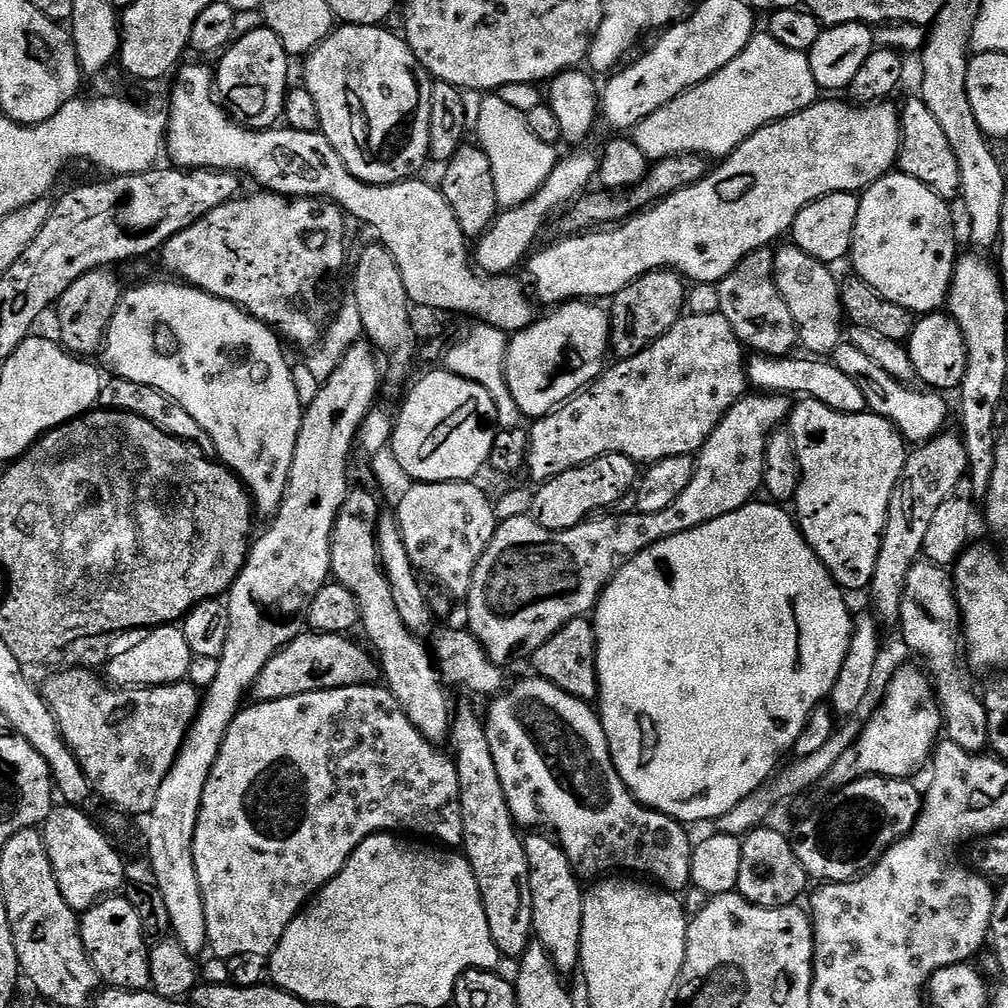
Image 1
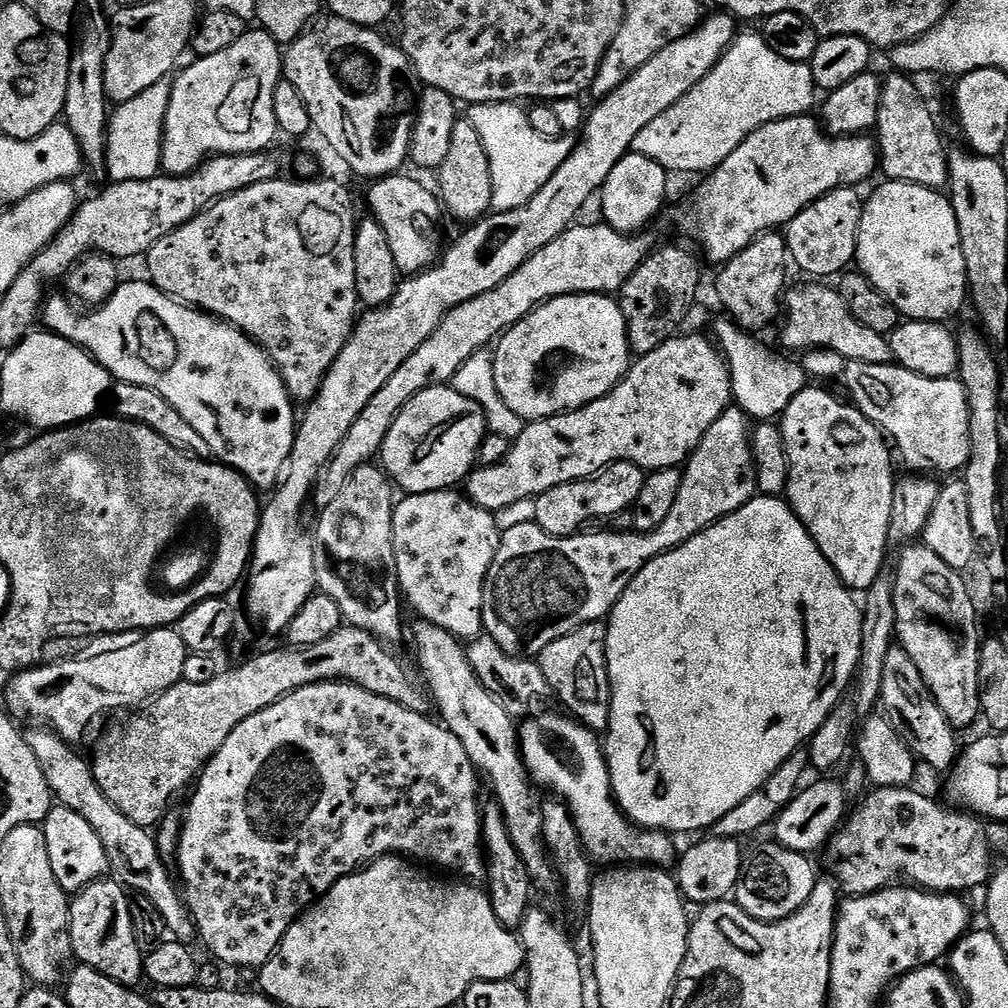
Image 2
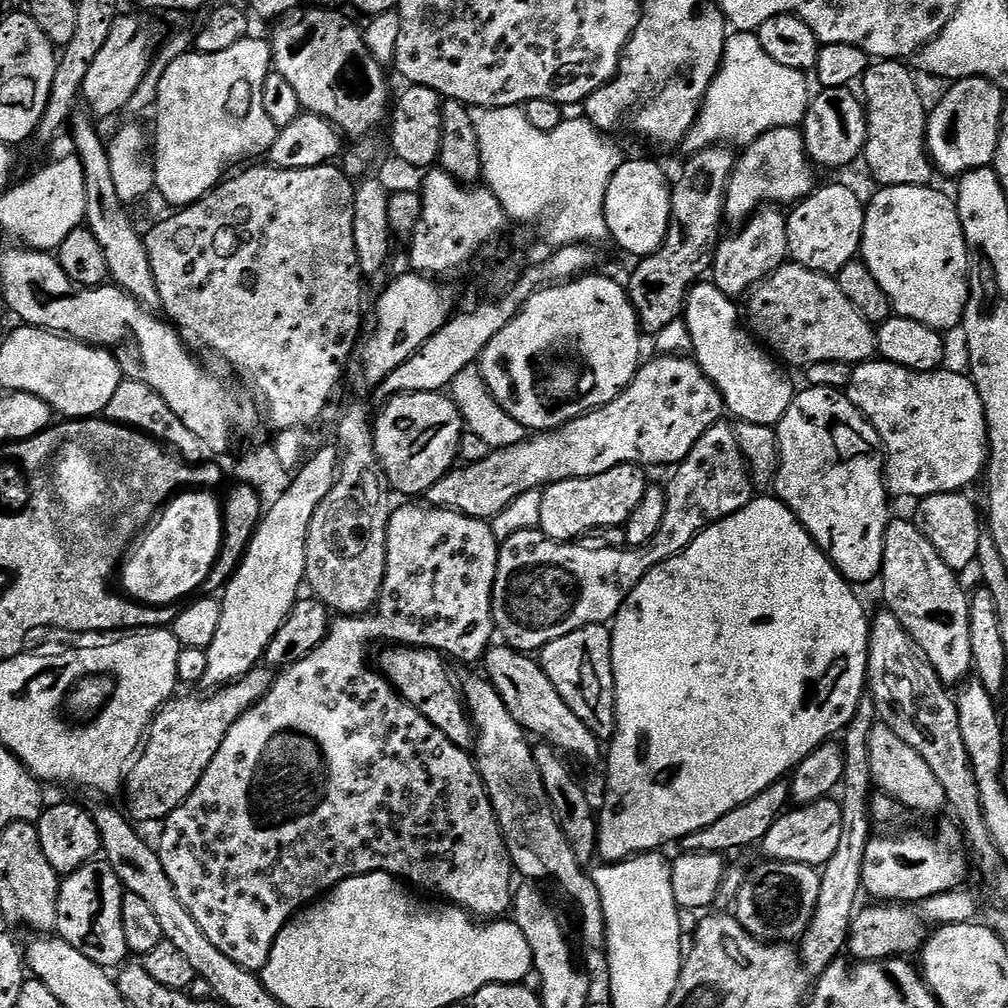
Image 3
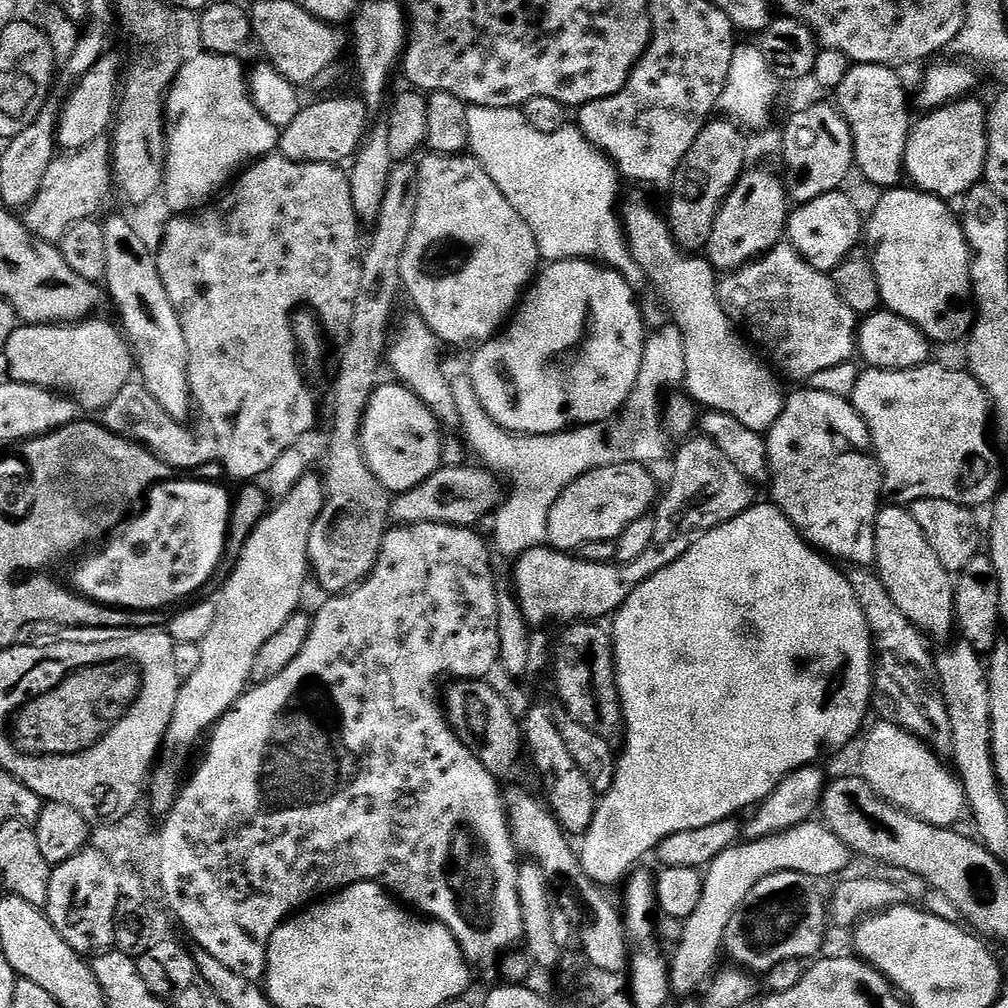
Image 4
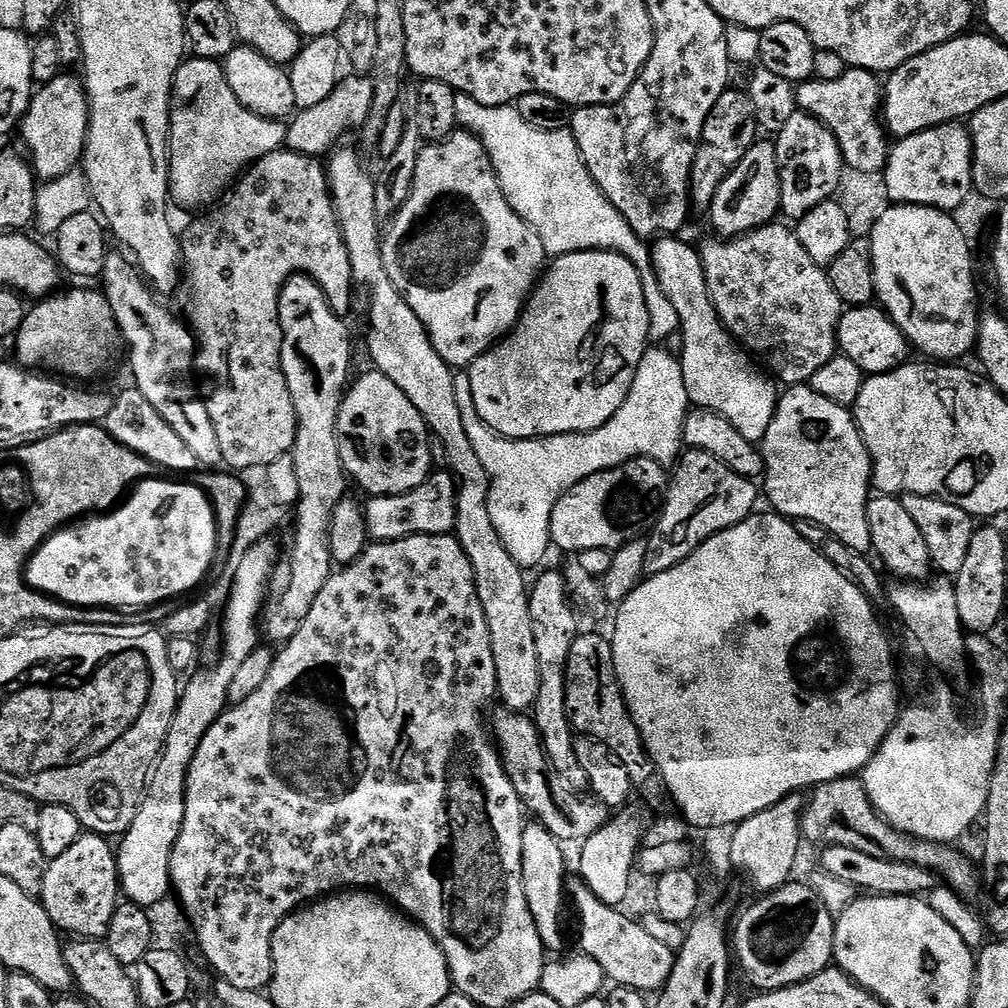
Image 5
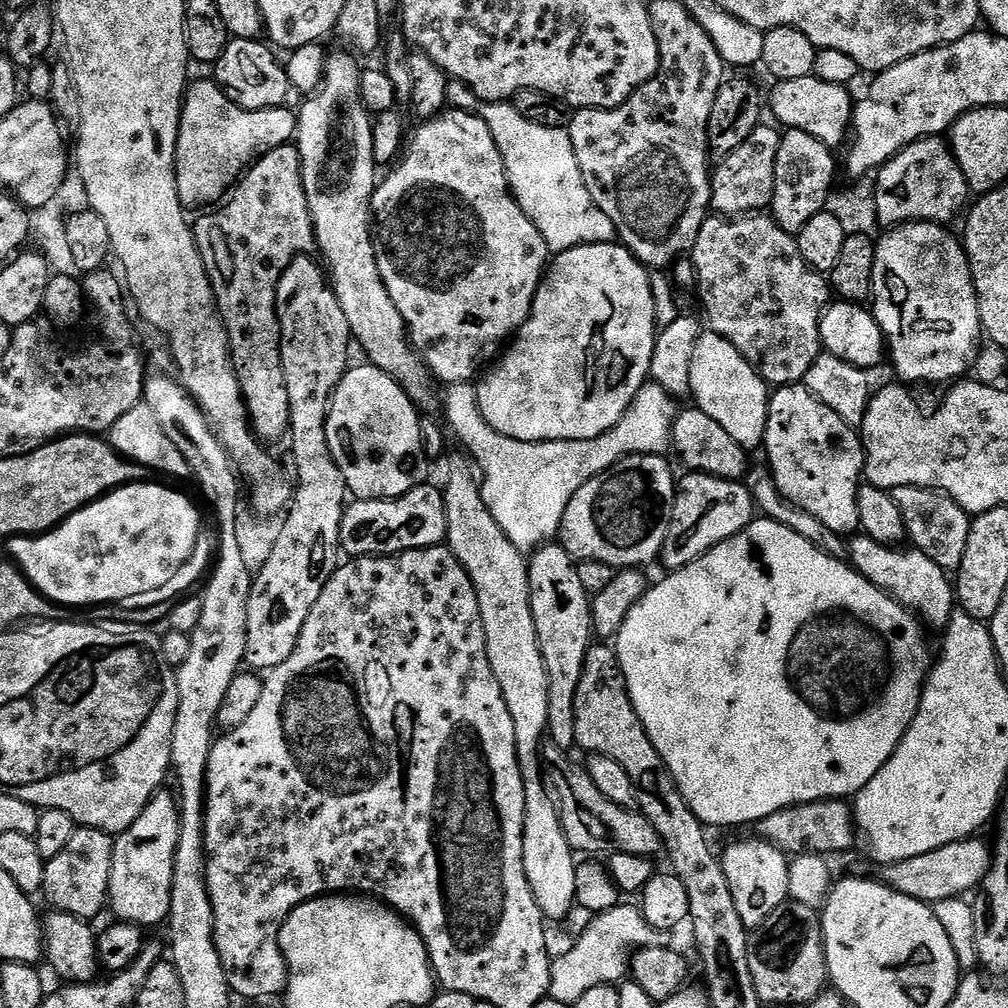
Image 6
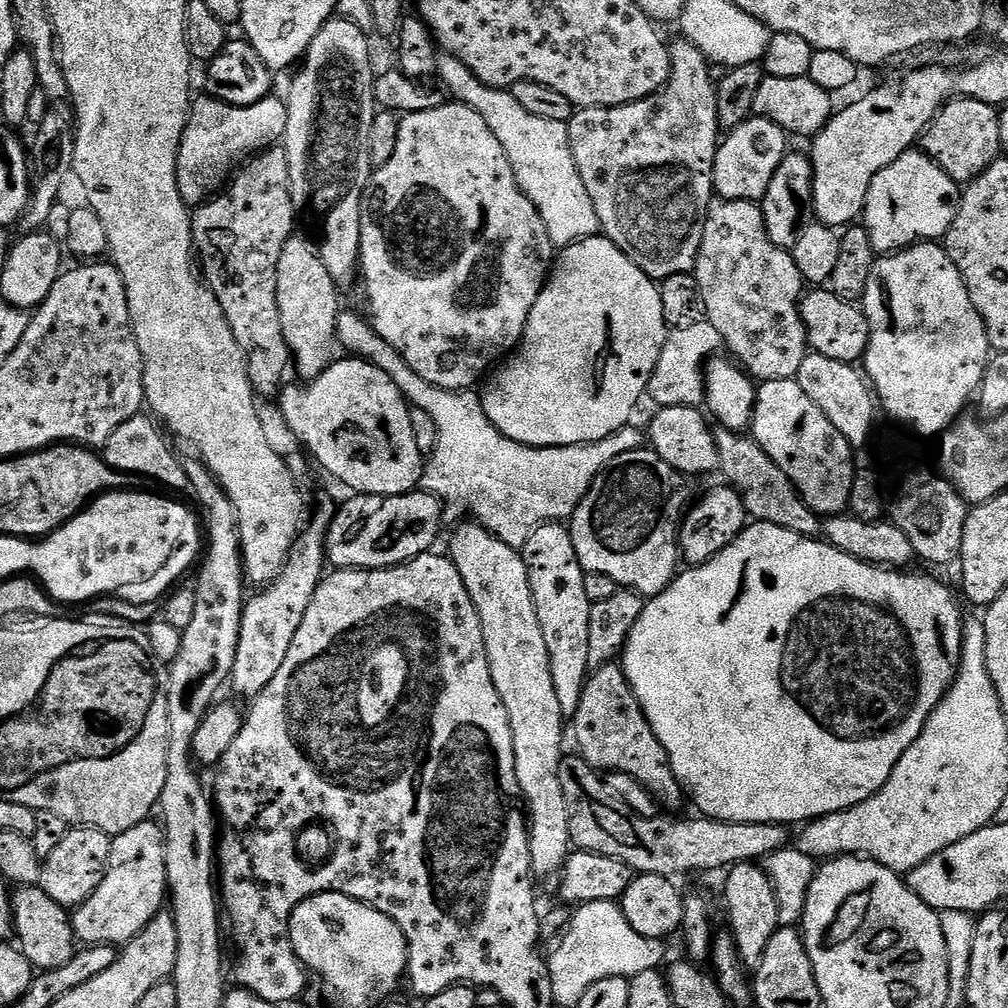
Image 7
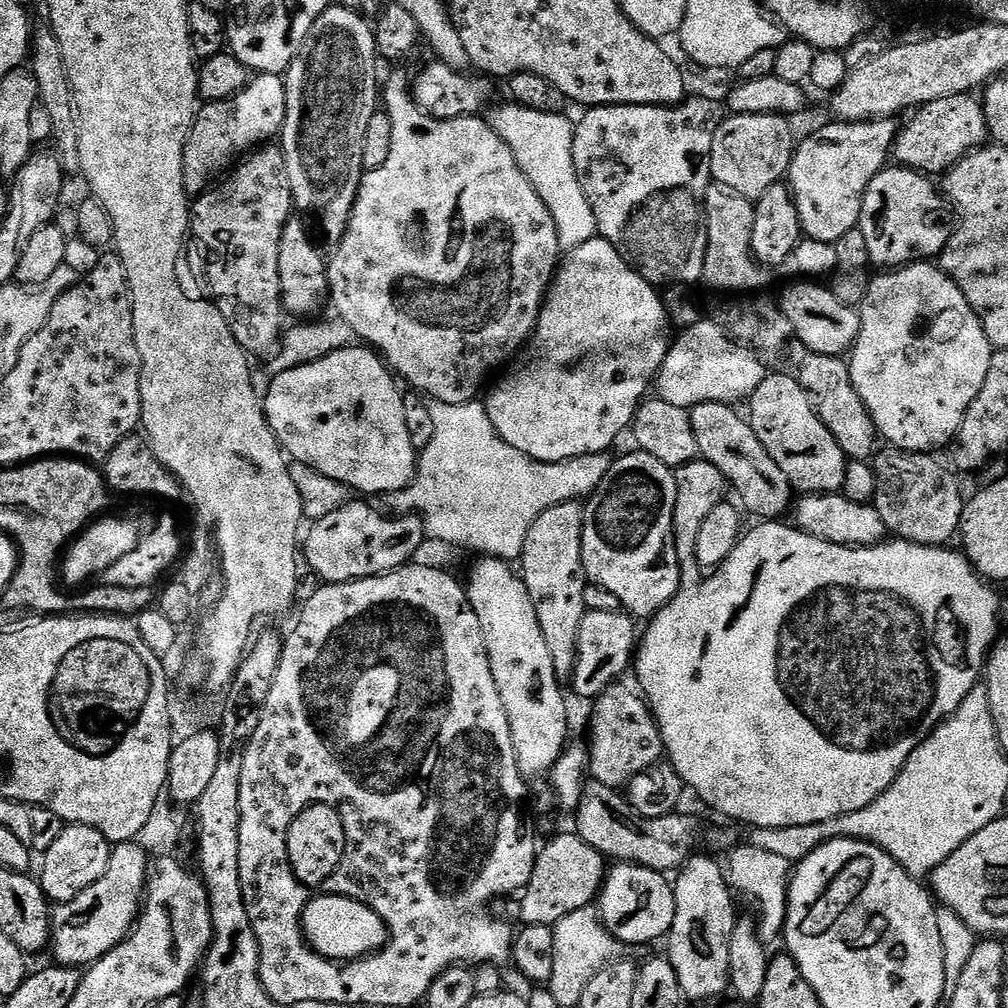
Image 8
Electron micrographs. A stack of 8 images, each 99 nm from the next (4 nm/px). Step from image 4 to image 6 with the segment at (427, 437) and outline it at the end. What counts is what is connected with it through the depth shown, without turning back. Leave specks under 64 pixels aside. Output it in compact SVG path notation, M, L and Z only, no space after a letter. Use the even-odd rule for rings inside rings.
M361 362L360 365L349 367L345 372L340 385L336 388L336 393L332 396L332 405L328 408L326 418L326 442L330 442L330 454L334 454L334 462L338 462L338 470L342 470L342 478L346 482L349 493L357 500L395 500L396 497L406 494L411 488L416 488L429 479L428 467L430 461L424 455L424 443L422 442L422 430L420 429L421 413L418 411L412 399L405 394L402 386L390 374L378 370L372 364Z

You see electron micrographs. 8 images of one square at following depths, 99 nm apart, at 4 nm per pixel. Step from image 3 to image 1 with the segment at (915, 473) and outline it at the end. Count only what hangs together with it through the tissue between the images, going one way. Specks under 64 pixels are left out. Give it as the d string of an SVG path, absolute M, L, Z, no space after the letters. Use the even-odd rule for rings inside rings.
M841 342L831 352L830 360L836 364L838 370L842 370L847 377L852 378L858 384L868 403L867 411L890 421L899 430L905 441L919 446L925 440L933 440L935 436L939 436L941 432L945 431L947 424L944 423L948 420L948 404L944 401L947 399L939 391L920 390L924 392L915 392L912 386L905 381L890 378L890 374L886 374L886 370L882 370L882 366L875 364L851 342Z

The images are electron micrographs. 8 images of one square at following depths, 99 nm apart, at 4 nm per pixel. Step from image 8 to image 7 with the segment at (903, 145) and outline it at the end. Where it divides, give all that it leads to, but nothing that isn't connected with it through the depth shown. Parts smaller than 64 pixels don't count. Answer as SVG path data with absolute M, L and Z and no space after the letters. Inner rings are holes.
M961 96L949 100L920 137L918 144L922 151L950 178L954 183L966 186L974 178L978 178L996 160L1001 159L1000 114L997 105L971 100Z

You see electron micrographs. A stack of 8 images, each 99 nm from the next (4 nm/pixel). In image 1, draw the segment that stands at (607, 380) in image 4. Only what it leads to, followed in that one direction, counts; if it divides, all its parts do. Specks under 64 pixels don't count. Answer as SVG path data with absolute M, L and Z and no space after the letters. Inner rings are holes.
M569 302L551 309L549 316L541 315L533 320L532 325L515 333L509 339L506 354L506 382L514 402L518 402L521 417L539 418L548 416L560 405L572 399L578 392L583 392L605 371L604 359L610 356L610 316L607 311L595 308L592 302Z

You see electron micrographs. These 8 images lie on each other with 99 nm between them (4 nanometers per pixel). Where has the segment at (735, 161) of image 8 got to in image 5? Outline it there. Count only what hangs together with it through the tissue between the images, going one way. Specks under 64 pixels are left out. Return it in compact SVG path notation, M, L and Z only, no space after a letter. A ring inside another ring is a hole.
M760 138L750 146L750 150L746 150L742 162L726 174L726 182L722 182L718 194L714 194L710 209L712 228L716 231L713 233L720 238L744 236L773 223L780 215L780 171L776 146L771 139Z

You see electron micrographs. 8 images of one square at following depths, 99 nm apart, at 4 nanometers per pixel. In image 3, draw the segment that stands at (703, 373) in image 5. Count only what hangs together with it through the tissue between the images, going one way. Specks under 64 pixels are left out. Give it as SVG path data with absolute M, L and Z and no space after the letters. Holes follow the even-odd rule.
M625 159L622 166L610 178L610 186L606 190L606 202L604 213L606 214L606 226L611 243L616 243L624 252L629 252L635 258L653 256L662 246L666 238L666 230L670 226L670 210L672 209L672 190L670 176L663 172L652 160ZM711 282L694 284L688 289L682 319L690 330L692 354L701 370L714 382L727 411L732 412L735 419L741 423L748 421L775 427L789 408L796 386L784 372L786 370L745 328L741 309L739 312L736 304L733 297L722 294Z

